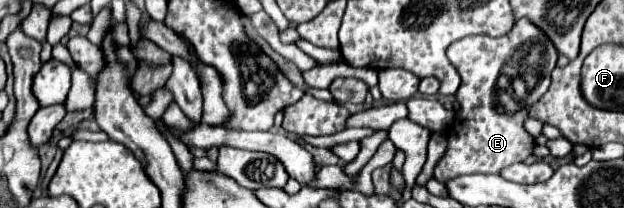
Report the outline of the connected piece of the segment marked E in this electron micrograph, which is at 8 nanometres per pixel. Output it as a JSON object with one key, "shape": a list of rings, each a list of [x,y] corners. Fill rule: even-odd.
{"shape":[[[520,18],[514,28],[500,38],[490,38],[486,34],[462,38],[458,42],[452,42],[446,54],[462,78],[462,84],[456,92],[460,110],[456,112],[456,120],[448,128],[448,150],[438,162],[434,176],[440,182],[446,182],[462,174],[500,172],[514,162],[524,162],[534,148],[534,138],[524,130],[524,120],[528,118],[530,104],[538,102],[550,86],[550,72],[554,70],[558,60],[558,50],[554,50],[554,44],[528,18]]]}

